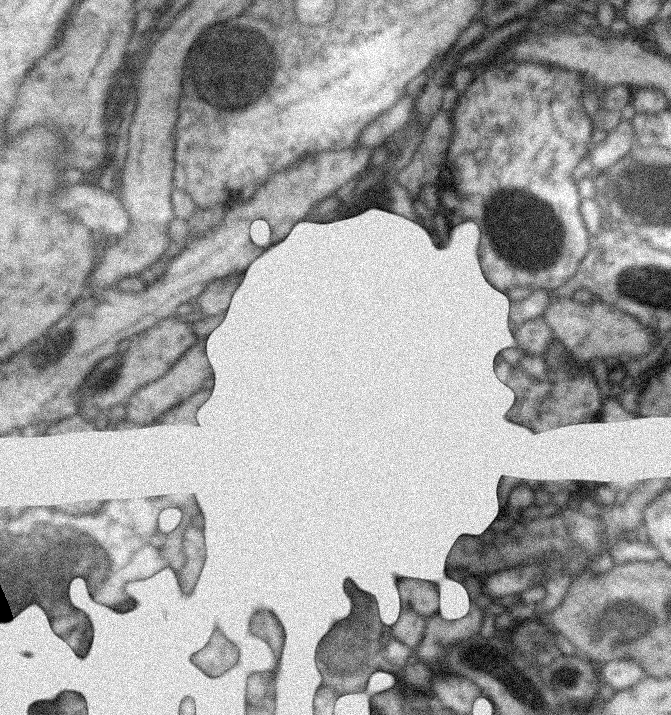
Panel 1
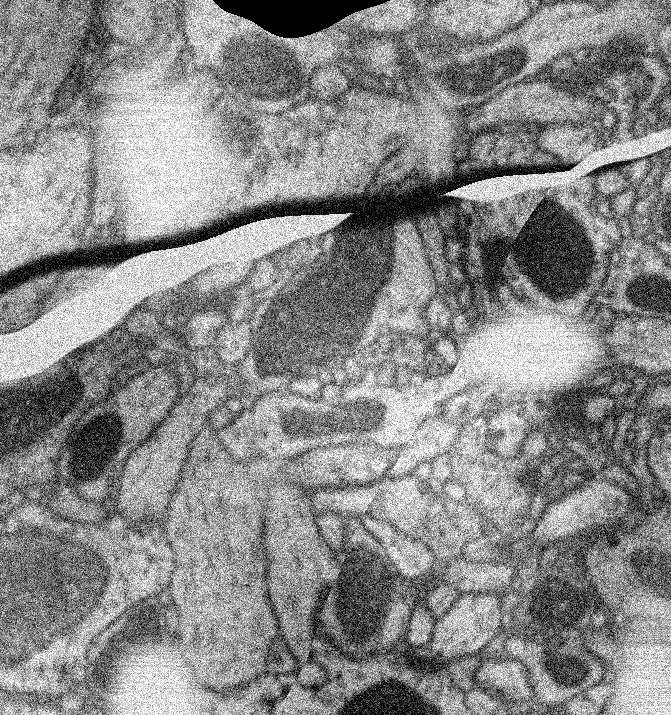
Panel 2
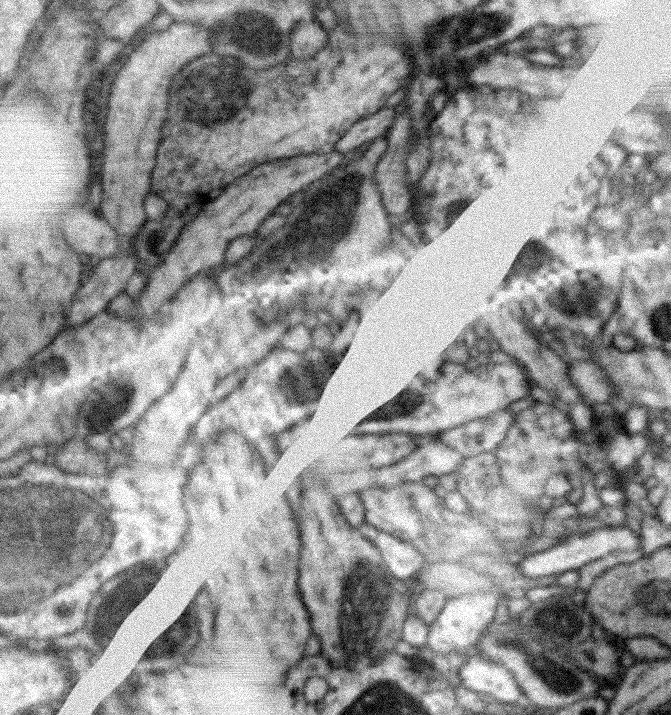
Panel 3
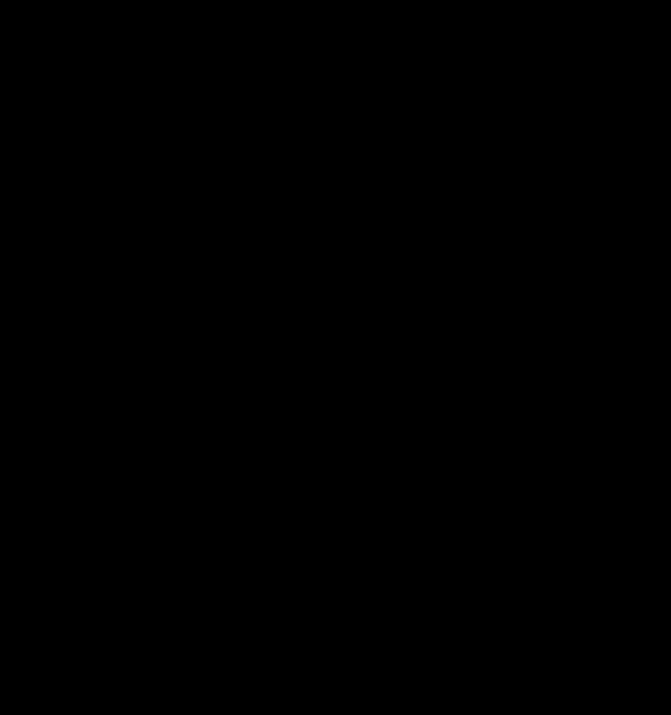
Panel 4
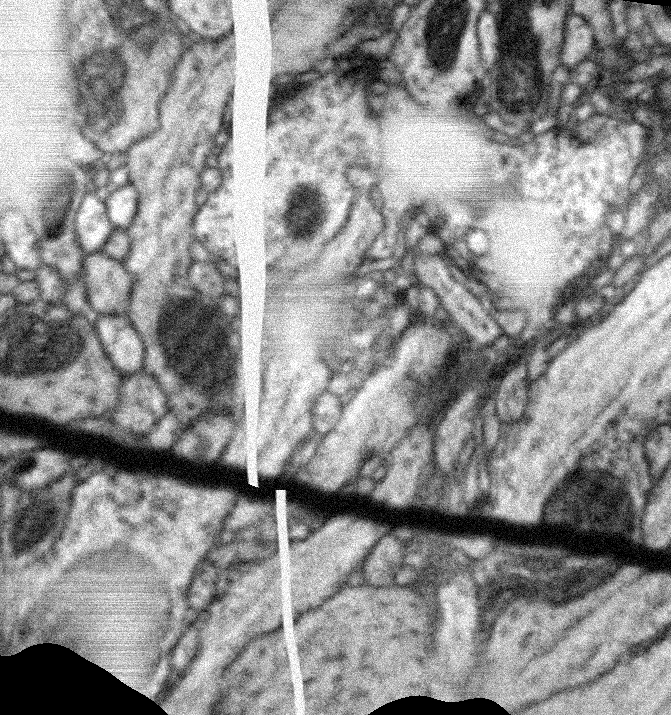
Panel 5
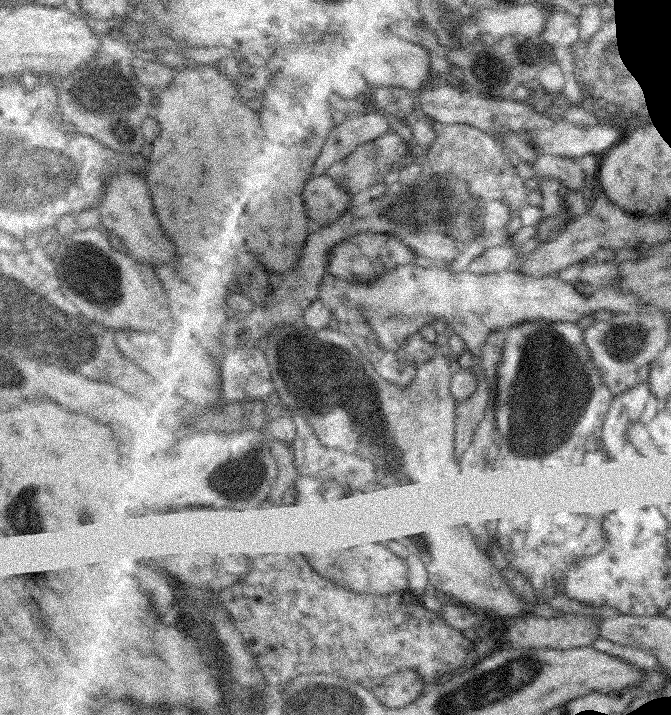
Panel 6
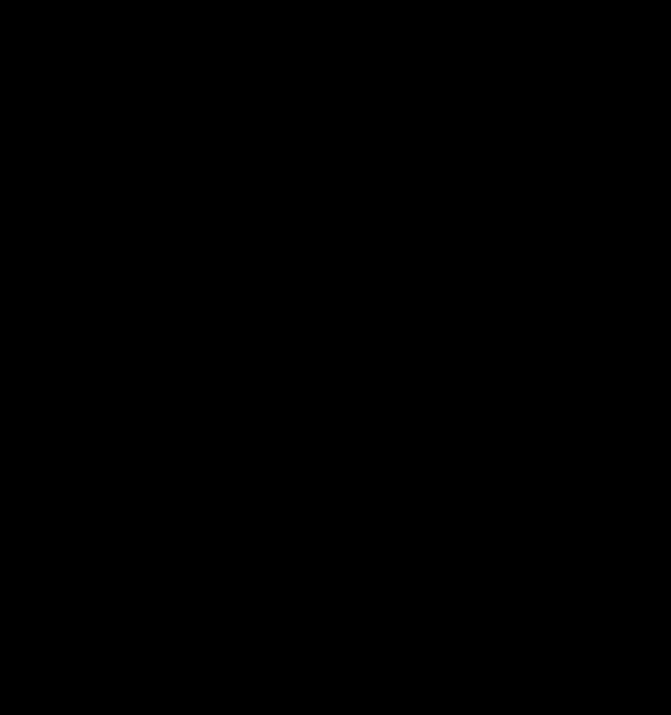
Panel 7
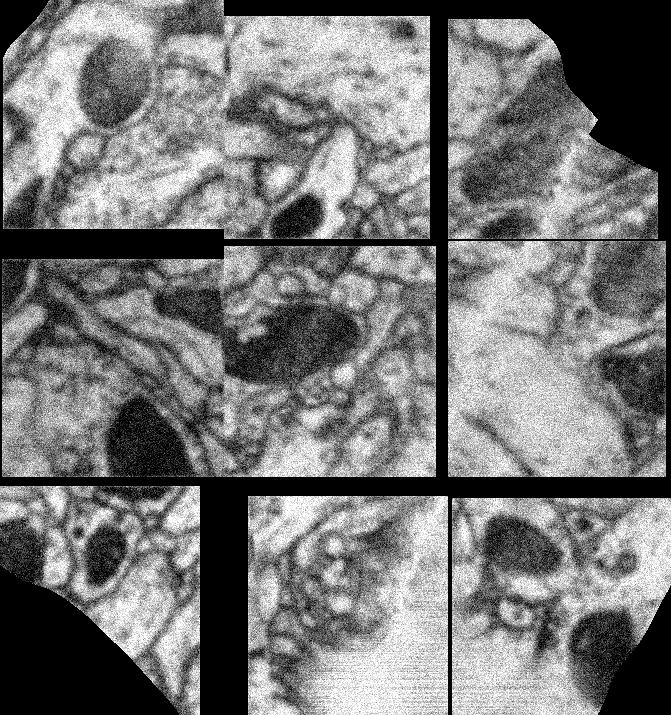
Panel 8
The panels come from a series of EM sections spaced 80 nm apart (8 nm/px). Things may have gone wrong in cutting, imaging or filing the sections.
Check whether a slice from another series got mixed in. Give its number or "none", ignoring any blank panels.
none

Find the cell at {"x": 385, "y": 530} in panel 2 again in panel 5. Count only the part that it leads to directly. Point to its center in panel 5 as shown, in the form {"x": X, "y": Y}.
{"x": 117, "y": 335}

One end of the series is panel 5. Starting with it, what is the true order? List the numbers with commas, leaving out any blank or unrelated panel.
5, 1, 3, 2, 8, 6

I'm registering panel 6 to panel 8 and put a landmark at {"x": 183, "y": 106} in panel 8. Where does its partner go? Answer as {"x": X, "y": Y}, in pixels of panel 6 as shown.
{"x": 291, "y": 650}

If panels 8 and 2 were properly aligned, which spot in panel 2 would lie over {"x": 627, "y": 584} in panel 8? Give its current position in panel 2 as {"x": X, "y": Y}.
{"x": 330, "y": 691}

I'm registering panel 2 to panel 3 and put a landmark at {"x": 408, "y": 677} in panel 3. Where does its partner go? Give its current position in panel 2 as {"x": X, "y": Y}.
{"x": 412, "y": 681}

